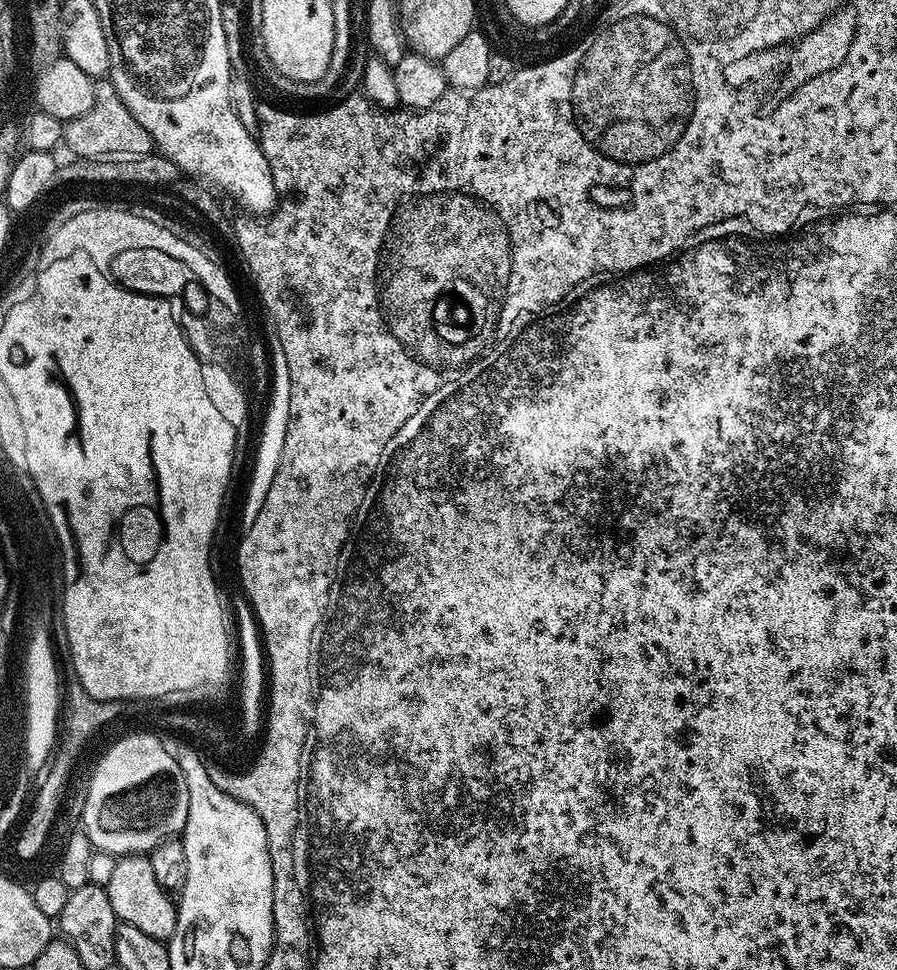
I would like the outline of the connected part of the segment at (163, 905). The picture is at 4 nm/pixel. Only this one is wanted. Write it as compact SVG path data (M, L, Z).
M147 855L119 857L106 887L110 906L114 906L119 923L138 926L138 930L150 934L150 938L165 942L171 940L176 929L177 905L173 897L162 886L158 886L158 878L154 878L154 866Z

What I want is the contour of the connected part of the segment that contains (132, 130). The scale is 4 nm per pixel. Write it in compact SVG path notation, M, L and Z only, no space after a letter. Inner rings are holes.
M107 78L97 79L94 83L94 106L90 106L86 114L64 124L62 143L70 146L81 160L135 158L149 155L154 148L151 134L138 122L138 118L134 118L134 114L130 114L130 110L126 110L112 81Z

